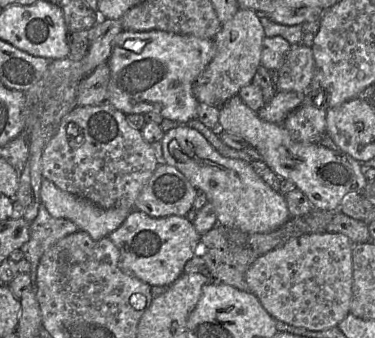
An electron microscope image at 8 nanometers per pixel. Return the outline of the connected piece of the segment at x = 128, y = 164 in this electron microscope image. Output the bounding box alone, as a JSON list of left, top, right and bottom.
[42,103,158,209]

